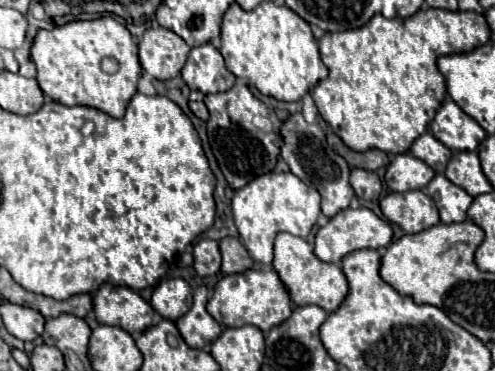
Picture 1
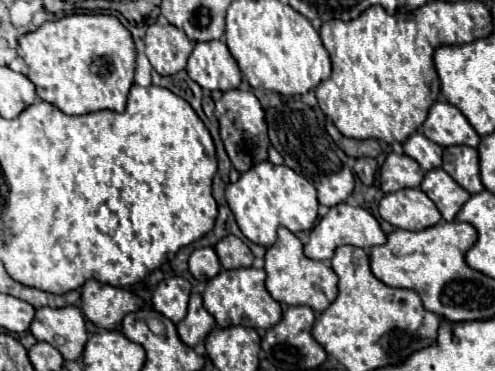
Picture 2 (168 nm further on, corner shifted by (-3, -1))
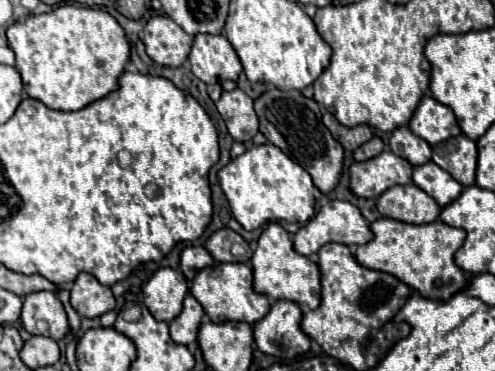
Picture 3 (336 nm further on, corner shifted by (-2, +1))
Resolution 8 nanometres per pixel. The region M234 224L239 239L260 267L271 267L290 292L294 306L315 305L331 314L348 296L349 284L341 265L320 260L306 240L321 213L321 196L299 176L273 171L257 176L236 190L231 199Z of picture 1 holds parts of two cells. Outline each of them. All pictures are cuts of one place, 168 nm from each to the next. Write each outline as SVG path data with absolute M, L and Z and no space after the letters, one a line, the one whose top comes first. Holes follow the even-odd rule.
M275 170L257 176L245 184L244 188L236 190L231 199L231 207L239 239L252 261L260 267L272 267L276 235L288 232L306 239L321 213L321 196L316 188L308 186L292 171L284 173Z
M280 232L276 235L273 254L271 268L277 272L277 276L280 276L280 280L290 292L290 299L294 306L320 306L326 313L331 314L340 307L345 296L348 296L348 279L345 279L341 265L320 260L314 254L313 245L309 244L305 238Z

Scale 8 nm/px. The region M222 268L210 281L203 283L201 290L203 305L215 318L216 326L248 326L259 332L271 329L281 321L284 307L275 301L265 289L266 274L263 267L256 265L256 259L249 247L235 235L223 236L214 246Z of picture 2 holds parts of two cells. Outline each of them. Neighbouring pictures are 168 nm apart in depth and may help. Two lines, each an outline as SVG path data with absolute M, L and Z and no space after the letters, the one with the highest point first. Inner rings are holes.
M235 235L223 236L214 246L215 253L224 269L237 269L256 265L249 247Z
M257 265L237 269L221 268L215 277L203 283L205 291L200 291L203 305L215 318L216 326L248 326L263 332L281 321L284 307L269 295L265 289L265 271L261 266L257 268Z

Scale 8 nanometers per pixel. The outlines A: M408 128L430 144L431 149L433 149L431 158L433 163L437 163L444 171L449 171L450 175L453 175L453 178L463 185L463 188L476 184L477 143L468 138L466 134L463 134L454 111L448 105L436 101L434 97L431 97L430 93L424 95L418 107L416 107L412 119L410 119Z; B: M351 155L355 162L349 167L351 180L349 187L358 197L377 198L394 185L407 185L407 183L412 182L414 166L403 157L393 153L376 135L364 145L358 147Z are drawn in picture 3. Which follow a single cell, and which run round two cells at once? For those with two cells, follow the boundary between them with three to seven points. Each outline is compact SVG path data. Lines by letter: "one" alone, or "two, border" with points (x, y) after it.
A: two, border (462, 134), (457, 134), (431, 146)
B: two, border (386, 147), (365, 161), (355, 162)

